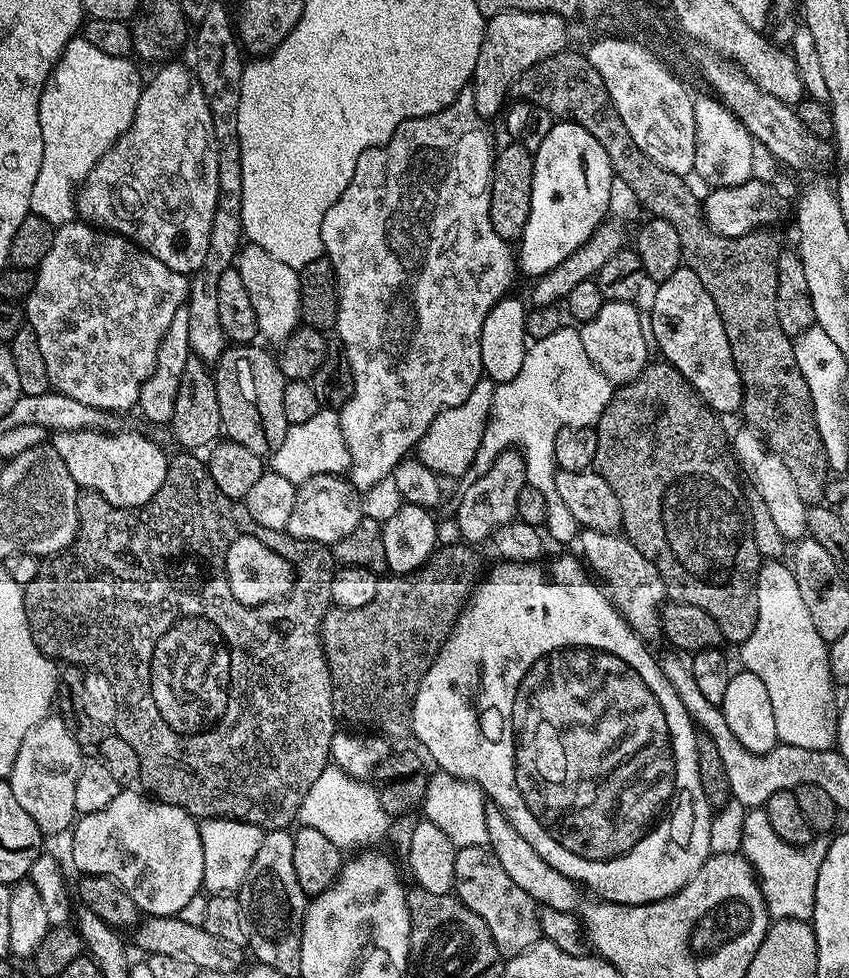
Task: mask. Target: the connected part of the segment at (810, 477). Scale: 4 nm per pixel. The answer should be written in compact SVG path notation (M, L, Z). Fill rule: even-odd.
M565 50L545 60L539 60L526 74L522 74L512 83L510 92L513 97L527 100L535 107L558 114L559 119L582 126L582 130L590 130L594 138L598 138L602 150L606 150L606 158L610 158L610 166L615 176L622 178L630 190L634 190L634 198L638 198L641 209L657 220L670 222L674 230L678 230L678 238L682 242L684 255L683 267L694 270L698 274L702 286L706 286L710 298L714 298L714 306L718 306L718 314L722 318L722 326L726 326L726 338L730 338L730 350L734 362L738 366L738 374L744 383L744 407L742 416L747 423L763 436L764 441L774 449L786 462L790 474L794 478L794 487L802 497L802 502L809 506L821 503L824 487L828 484L830 469L826 450L822 446L822 438L816 429L816 419L812 413L810 390L806 386L806 378L802 370L798 370L798 362L794 358L794 340L784 333L778 322L776 295L778 294L778 274L776 258L778 247L771 231L757 230L748 232L738 238L726 238L708 229L704 221L704 209L701 197L695 196L688 189L688 180L665 168L659 168L638 146L634 146L634 138L630 138L630 130L622 126L622 118L618 118L618 110L610 102L610 94L594 66L590 66L587 55L583 51Z

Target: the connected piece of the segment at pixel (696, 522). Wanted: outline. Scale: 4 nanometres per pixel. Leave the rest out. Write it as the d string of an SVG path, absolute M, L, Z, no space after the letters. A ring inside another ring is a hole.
M650 362L644 367L642 374L638 374L636 380L619 385L613 391L609 404L603 410L600 420L595 424L595 430L598 434L598 450L596 451L594 471L606 480L610 489L614 490L614 495L618 498L618 505L621 507L620 528L623 535L628 537L631 544L638 546L638 550L642 550L642 554L650 562L654 562L658 574L662 574L664 579L665 593L677 604L689 604L690 606L698 606L698 610L706 610L706 614L710 614L710 618L714 618L714 622L718 622L725 641L729 645L731 643L733 646L741 645L746 642L746 638L750 634L754 634L754 624L758 622L756 583L762 563L760 551L754 542L752 522L746 511L746 492L745 489L740 489L740 484L736 481L736 476L732 473L727 458L723 456L724 448L726 452L726 436L720 433L719 422L721 423L721 421L718 419L717 413L713 412L696 395L695 390L685 382L682 374L678 374L678 370L673 364L659 363Z

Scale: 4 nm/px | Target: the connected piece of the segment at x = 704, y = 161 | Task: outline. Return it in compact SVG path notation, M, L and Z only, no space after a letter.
M697 95L692 101L694 108L694 130L696 149L694 150L694 172L708 183L709 189L730 188L753 179L752 167L756 164L757 145L746 126L736 115L713 95Z

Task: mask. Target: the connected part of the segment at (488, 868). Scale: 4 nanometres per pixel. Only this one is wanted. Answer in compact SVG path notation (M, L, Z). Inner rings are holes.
M488 846L457 848L454 858L455 895L474 913L485 920L494 942L504 958L517 956L541 939L538 905L504 872L504 860Z

